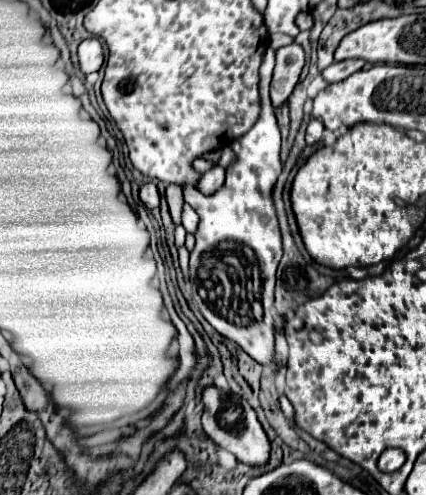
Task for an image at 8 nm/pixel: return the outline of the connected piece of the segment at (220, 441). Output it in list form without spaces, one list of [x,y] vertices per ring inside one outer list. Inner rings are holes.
[[[208,385],[202,393],[204,403],[204,415],[202,415],[202,427],[212,441],[224,449],[228,449],[238,461],[244,461],[248,465],[264,465],[270,455],[270,441],[256,417],[256,411],[238,395],[226,395],[218,387]]]

